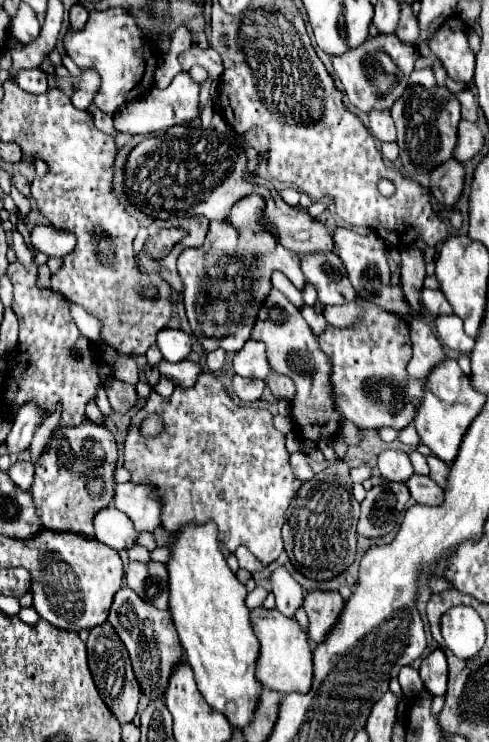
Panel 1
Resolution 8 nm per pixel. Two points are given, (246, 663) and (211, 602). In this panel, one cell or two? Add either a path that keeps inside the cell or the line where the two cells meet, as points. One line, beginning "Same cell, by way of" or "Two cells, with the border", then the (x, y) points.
Same cell, by way of (223, 634)

